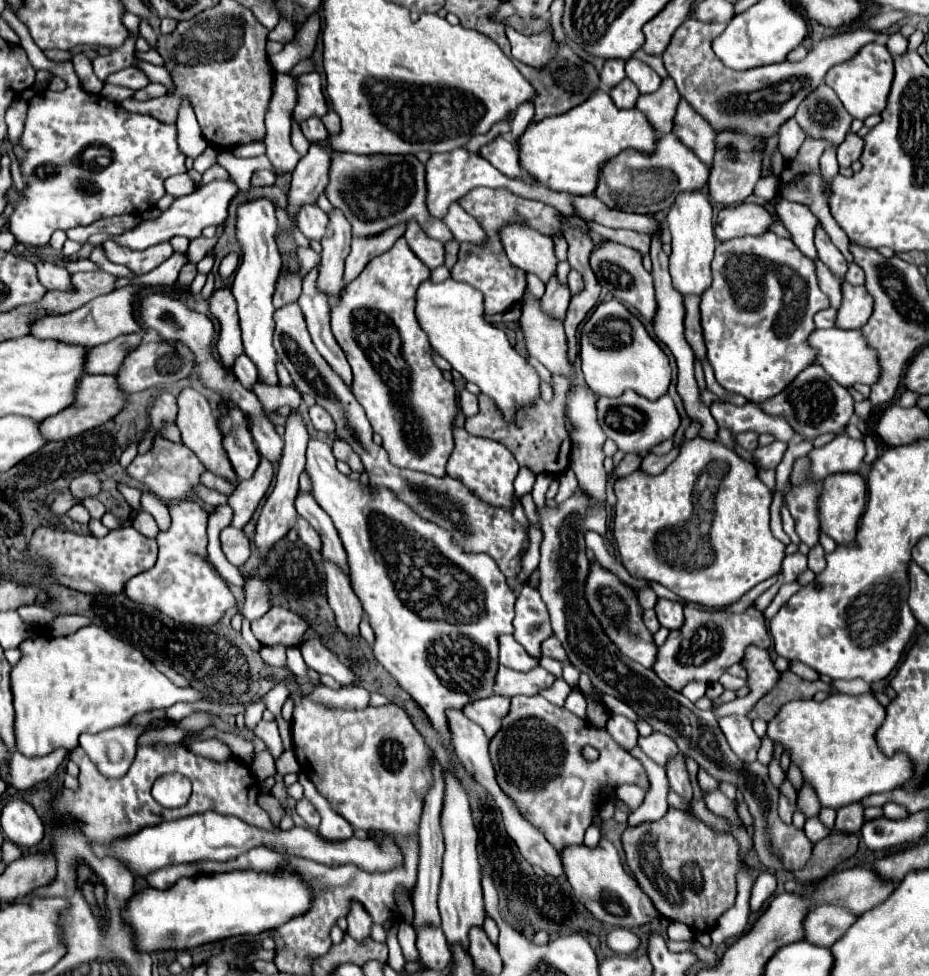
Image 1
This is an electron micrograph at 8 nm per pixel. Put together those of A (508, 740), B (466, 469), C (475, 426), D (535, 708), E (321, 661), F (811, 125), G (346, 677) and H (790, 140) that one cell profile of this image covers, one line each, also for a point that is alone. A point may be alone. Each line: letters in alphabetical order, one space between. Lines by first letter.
A D
B
C
E G
F
H

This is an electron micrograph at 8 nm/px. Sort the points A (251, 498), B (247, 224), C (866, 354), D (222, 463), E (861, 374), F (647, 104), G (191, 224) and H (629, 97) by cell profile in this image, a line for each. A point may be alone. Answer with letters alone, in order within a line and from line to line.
A
B
C E
D
F
G
H

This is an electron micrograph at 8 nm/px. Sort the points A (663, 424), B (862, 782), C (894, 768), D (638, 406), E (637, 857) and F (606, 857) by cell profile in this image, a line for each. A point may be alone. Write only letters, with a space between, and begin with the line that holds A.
A D
B C
E
F

